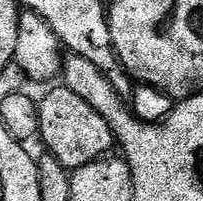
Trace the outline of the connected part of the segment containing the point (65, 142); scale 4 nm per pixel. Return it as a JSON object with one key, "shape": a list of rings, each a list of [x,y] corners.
{"shape":[[[58,87],[39,101],[39,141],[46,145],[48,156],[54,157],[63,168],[70,171],[83,167],[87,163],[102,160],[115,149],[115,138],[107,119],[90,107],[75,91]]]}

